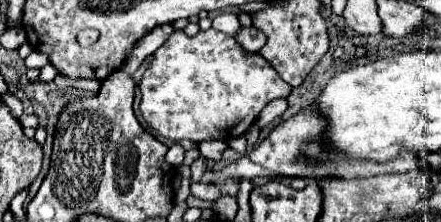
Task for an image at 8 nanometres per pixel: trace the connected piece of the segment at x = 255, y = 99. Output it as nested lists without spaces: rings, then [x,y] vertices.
[[[209,28],[193,38],[183,30],[171,34],[155,52],[139,90],[143,94],[141,114],[153,130],[173,142],[175,138],[203,142],[231,140],[245,134],[271,100],[289,96],[291,86],[279,78],[261,54],[249,52],[247,56],[235,38]]]

